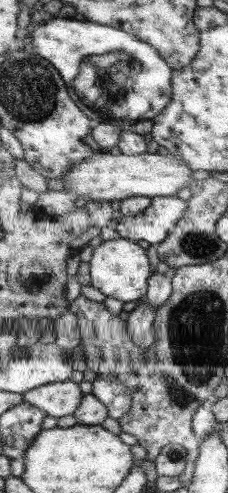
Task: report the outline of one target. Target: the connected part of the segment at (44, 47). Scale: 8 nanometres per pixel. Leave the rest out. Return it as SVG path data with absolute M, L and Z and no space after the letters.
M65 17L54 18L41 22L39 28L31 33L30 41L36 53L51 61L62 74L67 86L71 88L75 104L83 114L91 116L91 120L97 123L109 123L122 130L129 130L138 121L152 119L163 110L171 98L172 68L150 44L111 25Z

